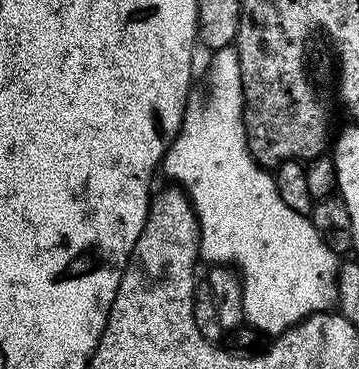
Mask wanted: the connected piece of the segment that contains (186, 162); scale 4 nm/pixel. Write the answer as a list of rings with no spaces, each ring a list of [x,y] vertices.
[[[233,47],[220,48],[213,53],[214,56],[210,60],[210,77],[207,78],[206,96],[207,100],[203,102],[199,108],[191,107],[187,111],[183,122],[182,131],[170,143],[170,149],[166,152],[165,158],[162,160],[160,168],[164,173],[167,172],[171,176],[173,183],[181,187],[182,191],[190,197],[190,202],[194,206],[194,213],[198,215],[198,251],[201,259],[207,260],[207,265],[233,265],[242,283],[243,292],[243,314],[245,323],[251,324],[258,332],[267,332],[267,337],[273,338],[282,332],[286,332],[292,325],[298,324],[306,319],[307,316],[316,314],[317,312],[331,311],[338,302],[338,269],[340,260],[336,253],[331,250],[327,244],[320,238],[320,234],[312,226],[309,216],[302,216],[296,210],[292,210],[284,202],[284,198],[280,198],[280,194],[276,190],[276,182],[273,175],[263,165],[254,161],[254,156],[250,152],[249,146],[246,144],[246,127],[244,126],[244,118],[242,117],[242,83],[240,82],[240,66],[238,65],[238,53]]]

